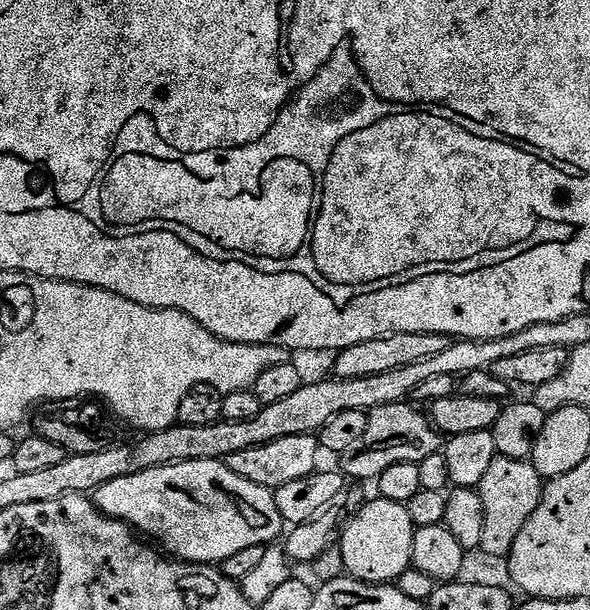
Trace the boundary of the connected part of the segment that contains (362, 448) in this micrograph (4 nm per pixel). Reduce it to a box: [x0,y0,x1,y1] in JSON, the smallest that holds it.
[338,401,442,481]

